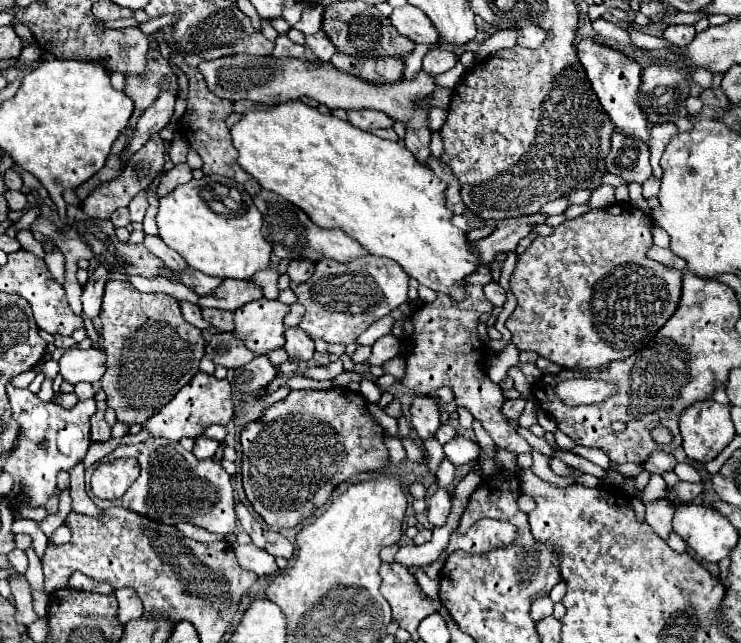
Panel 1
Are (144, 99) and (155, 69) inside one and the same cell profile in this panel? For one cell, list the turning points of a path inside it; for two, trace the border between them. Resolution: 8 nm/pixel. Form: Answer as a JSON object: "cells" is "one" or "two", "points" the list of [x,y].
{"cells":"one","points":[[148,84]]}

